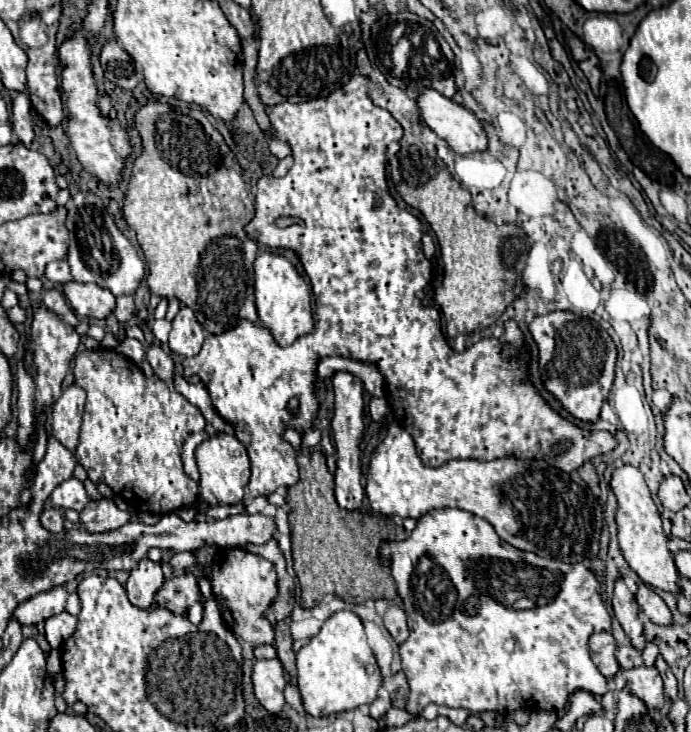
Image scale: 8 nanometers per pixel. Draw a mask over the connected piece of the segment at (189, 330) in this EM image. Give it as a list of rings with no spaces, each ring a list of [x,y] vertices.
[[[180,306],[176,318],[172,320],[170,330],[170,350],[180,356],[196,356],[202,348],[202,342],[206,338],[206,330],[202,330],[202,324],[194,318],[194,312],[188,306]]]

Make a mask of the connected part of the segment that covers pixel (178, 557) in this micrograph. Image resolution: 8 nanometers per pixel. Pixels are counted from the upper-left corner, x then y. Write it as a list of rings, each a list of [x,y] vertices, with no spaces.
[[[178,552],[178,554],[174,554],[172,560],[170,560],[170,564],[172,564],[172,568],[174,568],[176,572],[188,570],[194,562],[196,562],[196,556],[194,556],[192,552]]]

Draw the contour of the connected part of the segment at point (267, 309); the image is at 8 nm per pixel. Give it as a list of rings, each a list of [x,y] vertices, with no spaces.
[[[262,252],[253,263],[253,272],[258,318],[272,332],[276,342],[280,346],[288,346],[288,344],[296,342],[298,338],[310,334],[312,328],[314,328],[312,294],[310,294],[304,278],[294,268],[294,264],[288,258],[284,258],[282,254]]]

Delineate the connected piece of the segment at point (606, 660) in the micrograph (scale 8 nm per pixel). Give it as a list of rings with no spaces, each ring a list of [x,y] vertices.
[[[598,632],[590,636],[590,654],[592,654],[592,662],[598,666],[598,670],[606,676],[612,678],[616,676],[616,672],[620,670],[614,652],[616,652],[616,640],[610,632]]]

